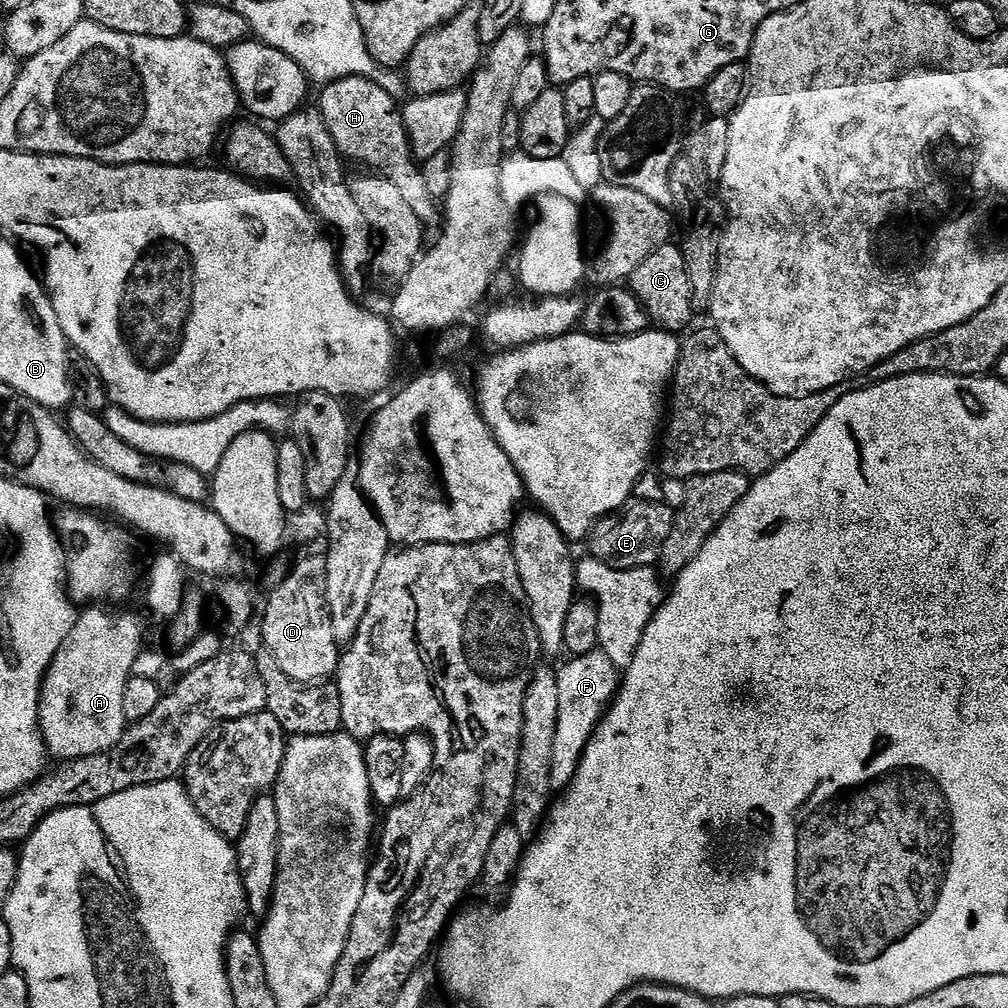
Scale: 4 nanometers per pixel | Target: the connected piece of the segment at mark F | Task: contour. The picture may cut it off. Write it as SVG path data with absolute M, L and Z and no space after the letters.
M602 651L591 652L585 656L573 656L569 664L560 672L560 716L555 732L555 754L551 768L551 786L553 791L562 792L573 780L581 754L588 745L596 725L615 699L619 689L620 676L610 658Z

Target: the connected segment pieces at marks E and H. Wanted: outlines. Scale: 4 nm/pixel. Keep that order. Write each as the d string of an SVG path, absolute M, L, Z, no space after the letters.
M633 498L624 505L619 514L596 523L590 533L592 540L591 559L602 562L614 570L651 568L659 561L666 538L676 521L676 512L663 502Z
M366 76L335 80L333 84L323 85L321 92L324 93L320 96L318 111L323 116L341 157L348 162L357 160L358 163L368 167L365 169L394 182L394 186L402 190L402 198L410 202L410 210L418 214L424 225L439 225L442 212L437 201L436 204L432 201L428 180L420 173L421 165L414 159L397 97L382 90L382 86L378 86L375 79Z

